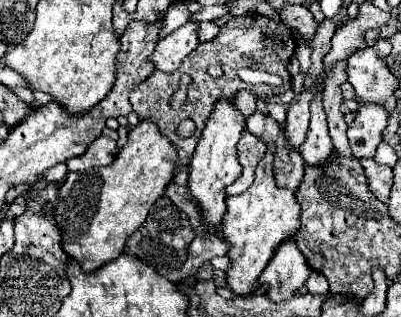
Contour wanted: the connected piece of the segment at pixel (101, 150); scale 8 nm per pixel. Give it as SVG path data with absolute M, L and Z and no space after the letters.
M100 135L80 157L72 157L66 161L70 171L86 171L92 167L110 165L116 155L116 141Z

